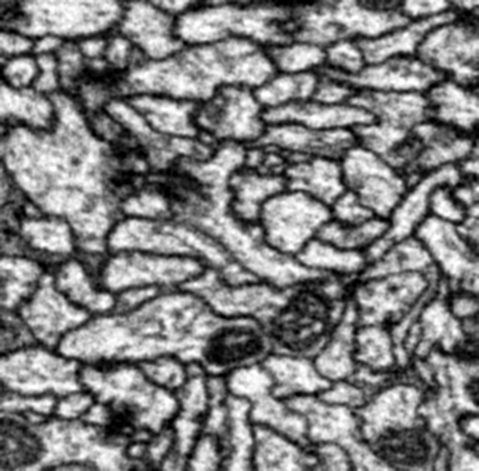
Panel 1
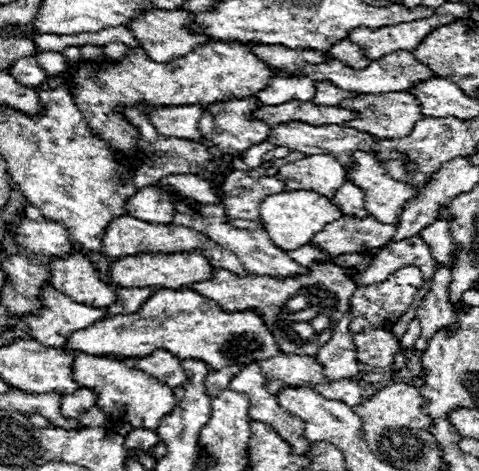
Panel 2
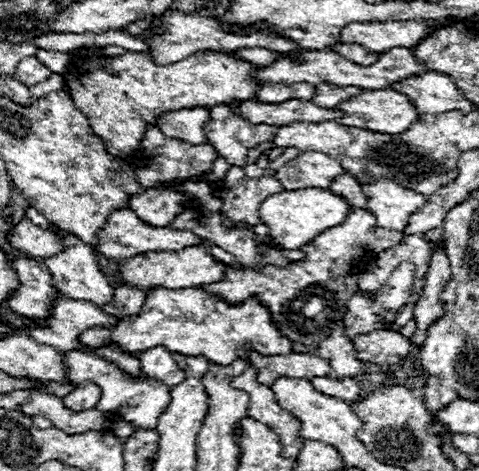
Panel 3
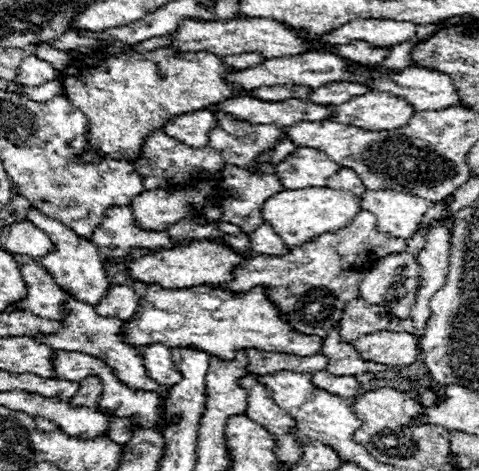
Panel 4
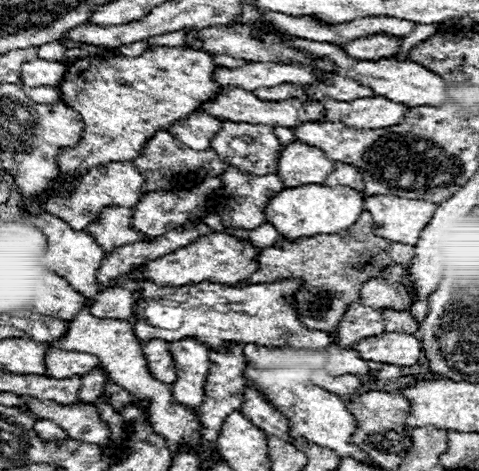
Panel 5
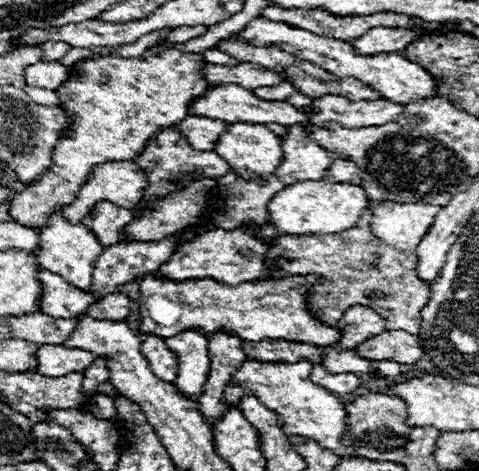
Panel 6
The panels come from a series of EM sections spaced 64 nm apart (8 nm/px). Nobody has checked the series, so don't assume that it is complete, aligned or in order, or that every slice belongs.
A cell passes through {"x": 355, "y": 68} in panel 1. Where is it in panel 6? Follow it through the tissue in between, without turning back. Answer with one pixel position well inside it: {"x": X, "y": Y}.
{"x": 377, "y": 41}

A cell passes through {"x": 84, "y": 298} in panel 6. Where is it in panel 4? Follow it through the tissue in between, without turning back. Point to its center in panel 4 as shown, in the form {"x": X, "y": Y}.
{"x": 44, "y": 298}

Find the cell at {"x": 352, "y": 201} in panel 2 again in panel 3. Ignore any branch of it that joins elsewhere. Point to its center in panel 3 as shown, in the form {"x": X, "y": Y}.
{"x": 350, "y": 189}

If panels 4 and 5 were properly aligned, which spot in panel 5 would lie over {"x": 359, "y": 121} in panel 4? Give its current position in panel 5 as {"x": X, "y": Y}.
{"x": 359, "y": 121}

